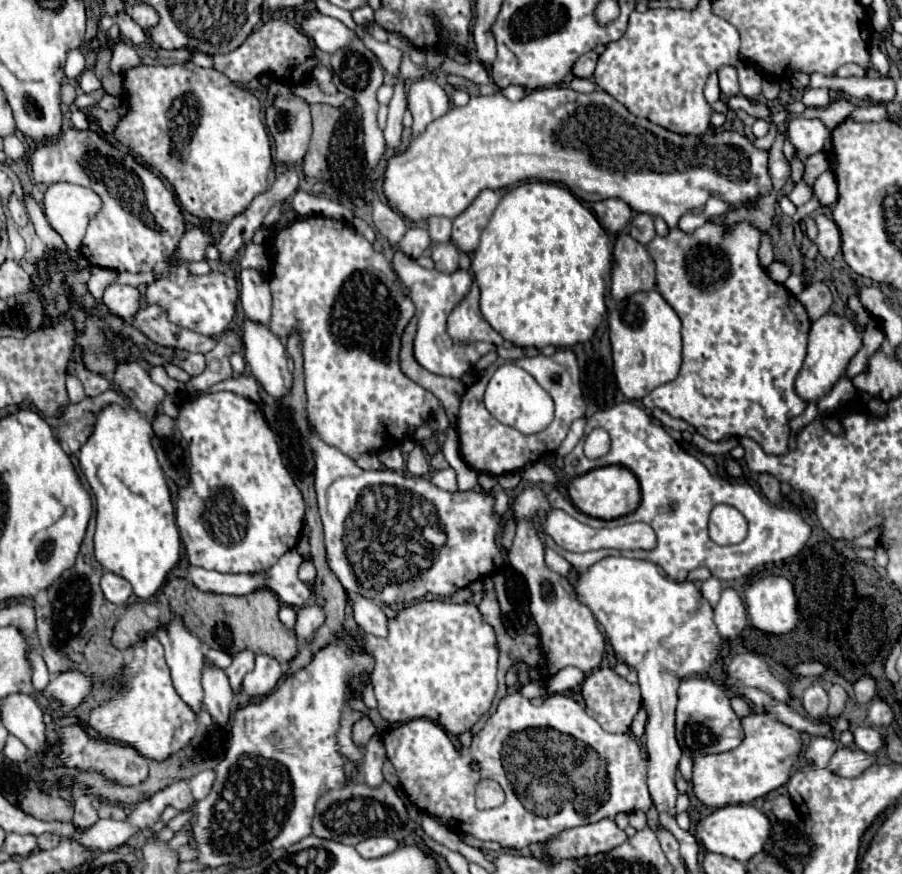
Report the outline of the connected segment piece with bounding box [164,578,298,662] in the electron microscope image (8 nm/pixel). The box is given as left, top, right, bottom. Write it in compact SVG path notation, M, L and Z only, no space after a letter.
M174 578L166 582L164 594L170 600L172 612L182 616L186 626L210 648L226 650L230 654L250 648L254 654L270 654L280 662L292 660L298 650L294 634L278 618L280 602L268 588L250 592L248 596L220 596L214 592L200 592L186 578Z

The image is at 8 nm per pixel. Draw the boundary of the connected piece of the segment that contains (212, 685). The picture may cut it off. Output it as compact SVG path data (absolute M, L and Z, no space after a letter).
M204 660L202 688L204 688L206 710L212 714L212 720L216 724L224 726L228 722L230 710L232 710L230 682L228 682L228 676L224 676L224 670L214 666L210 660Z

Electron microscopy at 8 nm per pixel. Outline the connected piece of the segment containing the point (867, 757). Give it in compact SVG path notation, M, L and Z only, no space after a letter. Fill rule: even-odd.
M840 748L830 760L830 770L838 776L854 778L860 776L860 772L864 772L872 764L876 764L876 758L872 754L860 752L858 748Z

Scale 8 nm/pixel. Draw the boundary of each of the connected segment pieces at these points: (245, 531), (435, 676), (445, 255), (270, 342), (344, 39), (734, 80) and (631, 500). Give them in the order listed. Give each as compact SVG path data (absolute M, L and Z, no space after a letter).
M214 392L214 394L200 394L200 396L182 396L178 402L178 418L174 420L178 424L180 434L184 436L184 440L190 446L190 482L188 488L178 488L176 494L176 524L180 530L180 538L186 546L188 552L188 560L192 566L200 566L206 570L216 570L216 572L244 572L244 574L254 574L254 572L264 572L268 570L272 564L276 564L276 560L286 554L288 550L292 550L300 538L300 530L302 530L302 520L304 520L304 498L302 492L296 488L290 472L286 470L282 456L280 456L280 448L276 444L276 436L274 432L268 428L266 418L262 414L262 410L248 398L238 396L234 392Z
M444 600L416 602L398 610L394 620L388 620L388 636L376 638L364 634L364 644L372 650L376 660L374 672L370 674L378 712L390 724L408 722L412 718L428 718L442 726L450 736L460 736L468 732L482 714L488 712L496 694L496 662L498 648L494 630L482 620L478 608L472 602L448 604Z
M434 244L432 246L432 260L436 262L436 268L440 272L446 272L446 274L456 272L458 258L460 258L460 252L454 244Z
M248 318L244 320L242 332L244 356L252 376L262 382L270 396L282 398L292 384L292 374L286 368L284 344L268 330L268 326L256 324Z
M310 10L308 16L302 20L302 32L310 36L322 52L328 54L334 54L338 48L344 48L356 36L356 32L348 30L340 20L324 16L318 10Z
M724 66L718 70L718 76L720 76L720 90L726 98L730 96L736 96L740 92L740 86L738 86L738 76L736 76L736 68L730 68L730 66Z
M602 466L602 468L590 470L582 476L576 476L570 480L568 494L580 512L594 516L594 518L602 518L602 520L614 520L614 518L626 516L626 514L634 512L640 504L638 480L624 466Z

